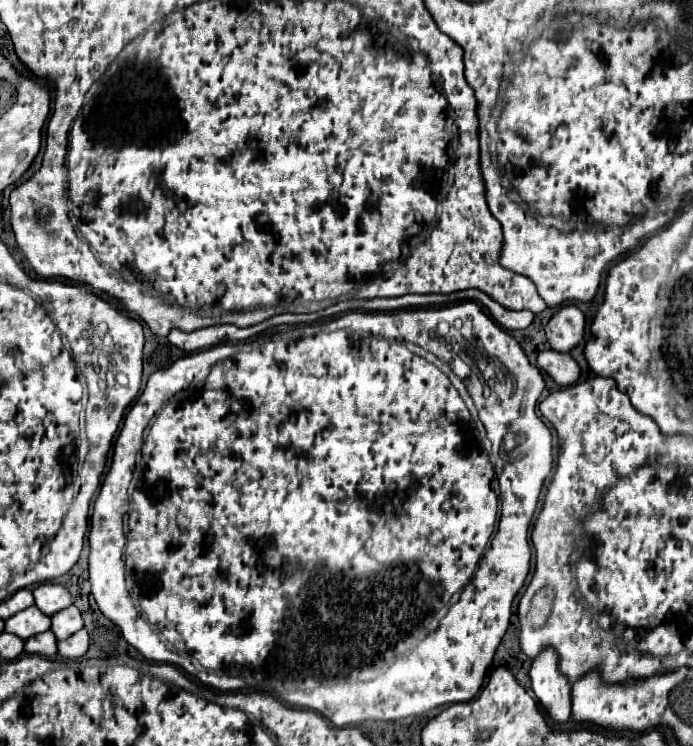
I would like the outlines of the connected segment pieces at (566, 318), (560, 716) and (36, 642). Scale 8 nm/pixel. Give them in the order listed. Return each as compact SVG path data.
M562 306L548 322L546 336L554 350L570 352L584 340L586 318L576 306Z
M552 648L542 652L530 668L532 690L550 718L564 724L570 718L570 686L566 676L558 672L558 656Z
M48 630L48 632L42 632L34 638L28 638L26 644L24 644L24 650L26 654L40 654L40 656L56 656L58 650L56 650L56 636Z

